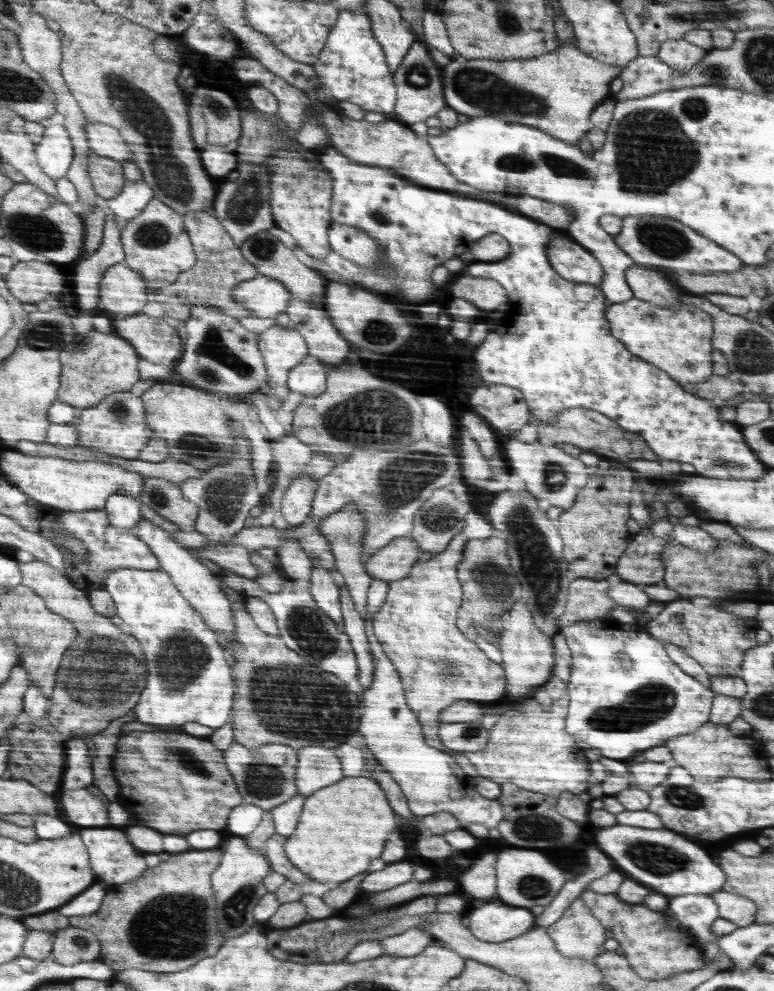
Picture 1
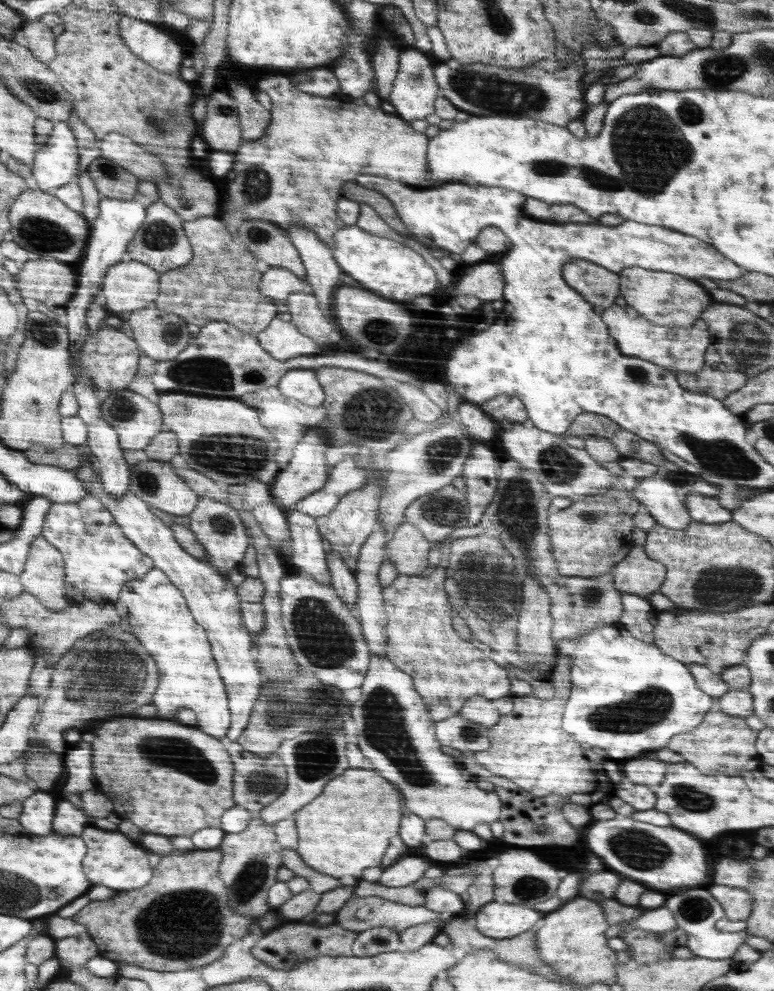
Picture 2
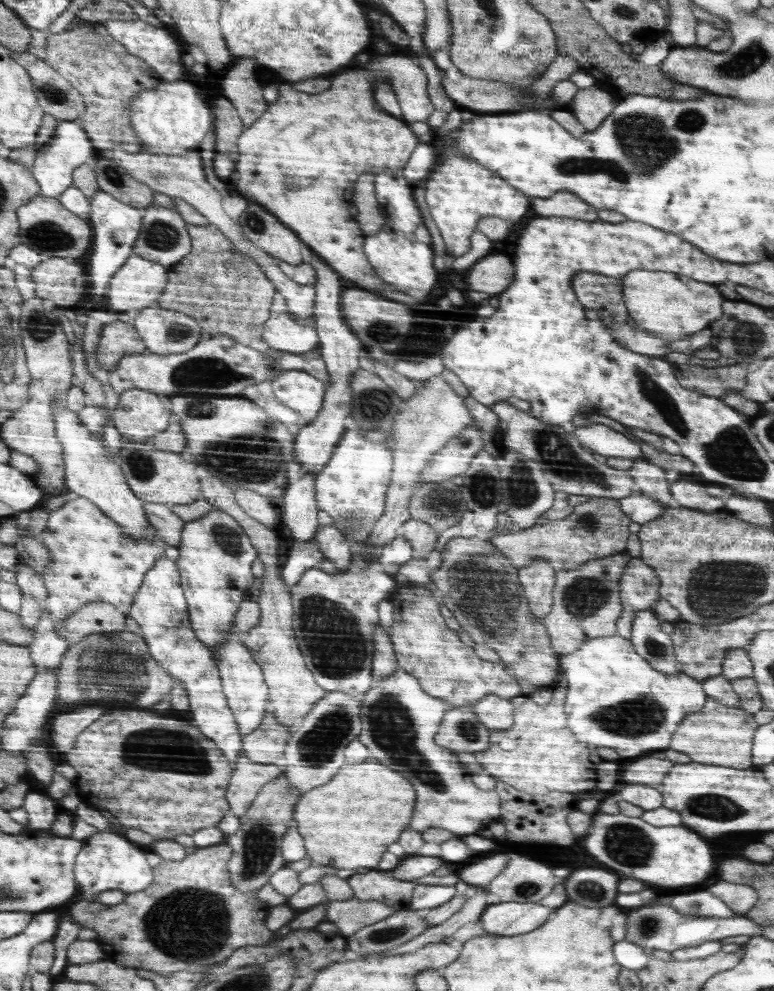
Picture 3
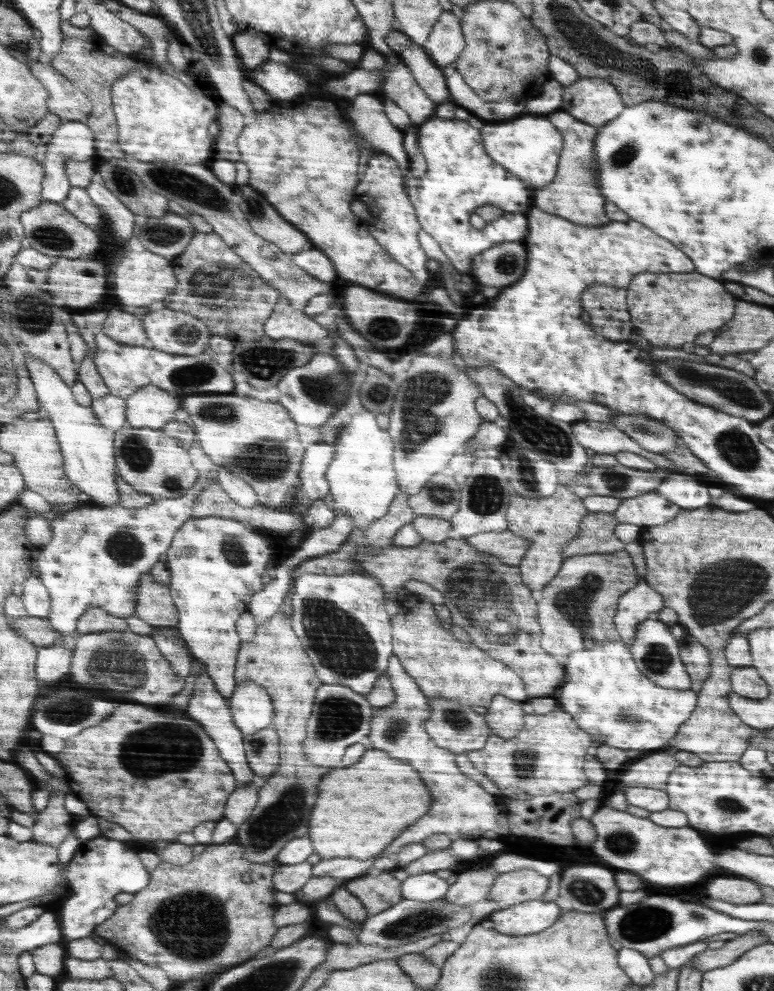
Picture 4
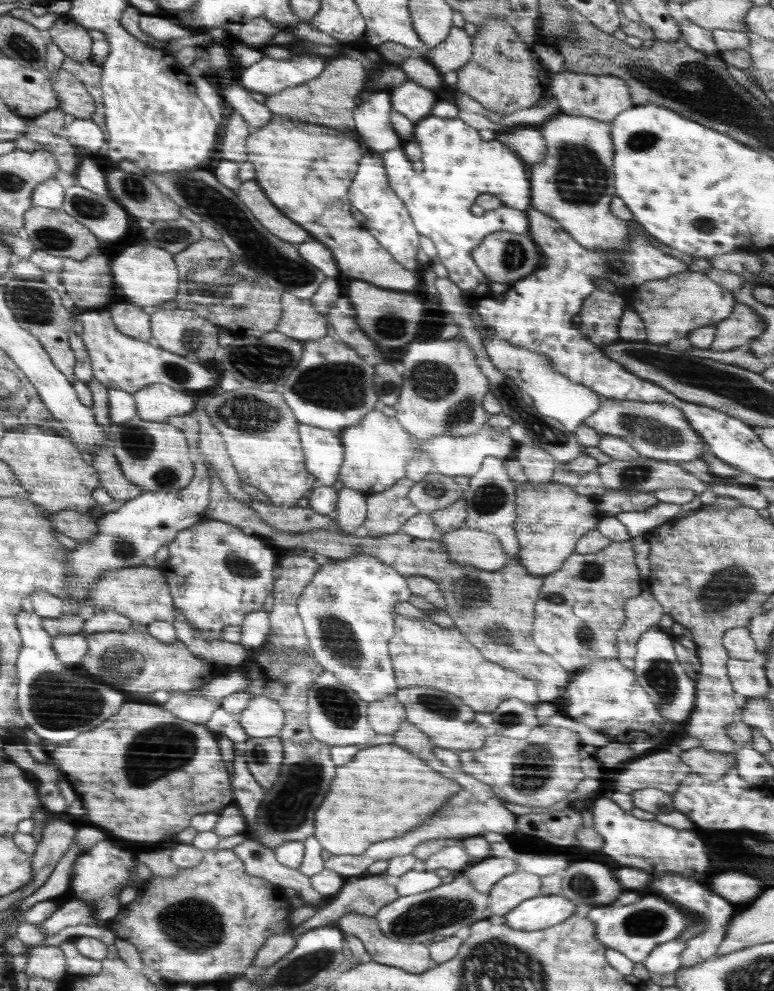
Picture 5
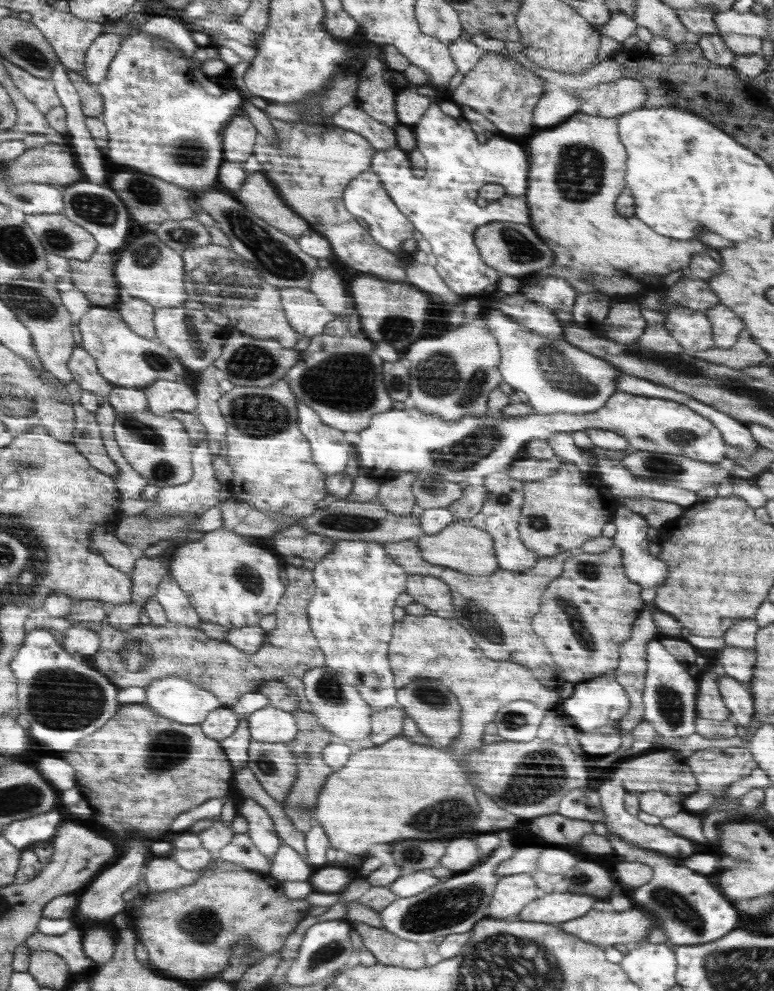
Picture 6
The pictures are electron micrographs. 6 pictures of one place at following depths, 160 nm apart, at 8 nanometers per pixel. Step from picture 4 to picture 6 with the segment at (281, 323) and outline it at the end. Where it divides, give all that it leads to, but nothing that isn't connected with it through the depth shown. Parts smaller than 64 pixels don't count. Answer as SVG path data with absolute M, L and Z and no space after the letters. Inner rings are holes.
M281 288L281 304L289 324L302 336L314 337L324 333L324 326L335 320L334 314L326 309L309 289Z

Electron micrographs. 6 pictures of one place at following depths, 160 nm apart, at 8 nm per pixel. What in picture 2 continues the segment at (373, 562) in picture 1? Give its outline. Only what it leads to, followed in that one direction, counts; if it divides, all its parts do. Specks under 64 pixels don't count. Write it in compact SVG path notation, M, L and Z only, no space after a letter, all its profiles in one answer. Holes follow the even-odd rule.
M400 523L393 536L388 540L387 558L396 565L396 570L400 575L418 575L428 565L429 540L412 523Z

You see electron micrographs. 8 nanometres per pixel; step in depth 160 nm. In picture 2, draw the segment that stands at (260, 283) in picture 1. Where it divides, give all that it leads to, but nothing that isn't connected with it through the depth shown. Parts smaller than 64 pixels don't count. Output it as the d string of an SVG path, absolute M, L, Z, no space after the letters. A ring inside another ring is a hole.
M270 267L262 276L259 289L272 304L283 308L289 294L303 290L304 281L287 268Z

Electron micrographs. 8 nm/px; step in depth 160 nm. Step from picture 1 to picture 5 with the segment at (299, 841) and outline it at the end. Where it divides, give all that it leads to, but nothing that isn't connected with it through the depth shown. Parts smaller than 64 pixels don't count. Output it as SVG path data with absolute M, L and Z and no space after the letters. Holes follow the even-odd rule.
M394 743L363 746L353 757L352 762L344 766L336 766L338 780L334 780L334 788L329 788L330 796L325 796L326 804L318 807L316 824L318 832L314 836L331 854L362 854L370 844L398 838L408 830L424 824L430 816L440 810L446 800L460 792L460 784L456 784L450 777L445 777L434 768L430 768L421 756L414 756L412 752L400 748Z

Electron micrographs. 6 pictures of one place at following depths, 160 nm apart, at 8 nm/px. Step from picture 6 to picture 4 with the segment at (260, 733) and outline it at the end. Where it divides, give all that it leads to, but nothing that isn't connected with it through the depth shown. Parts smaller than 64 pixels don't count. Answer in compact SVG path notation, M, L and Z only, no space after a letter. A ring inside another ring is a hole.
M249 680L235 684L234 696L230 699L234 724L244 734L254 734L273 724L275 708L273 697L266 689Z

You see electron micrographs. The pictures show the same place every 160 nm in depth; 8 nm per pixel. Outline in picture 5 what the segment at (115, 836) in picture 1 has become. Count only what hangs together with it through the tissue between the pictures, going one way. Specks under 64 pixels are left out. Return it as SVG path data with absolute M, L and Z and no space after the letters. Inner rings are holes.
M112 842L96 843L90 851L81 854L74 862L70 889L74 892L76 899L83 900L94 907L96 922L102 922L102 920L107 922L120 912L121 904L118 896L124 884L130 886L128 874L136 870L134 864L136 864L134 856L128 850L122 850Z

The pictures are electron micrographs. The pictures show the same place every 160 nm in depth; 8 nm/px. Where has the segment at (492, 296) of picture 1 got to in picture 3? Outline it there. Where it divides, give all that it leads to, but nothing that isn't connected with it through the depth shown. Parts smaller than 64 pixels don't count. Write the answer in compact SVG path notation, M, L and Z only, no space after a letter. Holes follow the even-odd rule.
M492 250L471 266L465 276L468 276L468 284L472 290L498 294L510 288L515 276L514 268L514 260L510 258L510 254Z

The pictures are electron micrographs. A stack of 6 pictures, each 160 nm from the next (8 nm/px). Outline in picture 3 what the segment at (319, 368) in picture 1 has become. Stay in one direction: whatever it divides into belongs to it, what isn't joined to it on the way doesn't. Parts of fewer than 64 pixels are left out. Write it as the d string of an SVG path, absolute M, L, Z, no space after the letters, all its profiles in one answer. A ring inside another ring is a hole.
M288 370L272 382L275 397L294 409L308 423L321 412L328 387L302 370Z

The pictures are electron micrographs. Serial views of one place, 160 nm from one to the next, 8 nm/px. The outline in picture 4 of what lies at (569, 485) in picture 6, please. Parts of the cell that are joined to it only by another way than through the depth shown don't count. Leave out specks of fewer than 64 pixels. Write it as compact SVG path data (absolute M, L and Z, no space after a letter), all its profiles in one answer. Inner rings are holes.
M559 484L550 496L539 499L529 499L514 493L508 514L508 530L529 540L528 552L517 567L521 571L521 579L530 587L533 595L536 596L542 587L556 578L565 559L563 548L579 534L587 514L589 511L583 500L564 485Z

